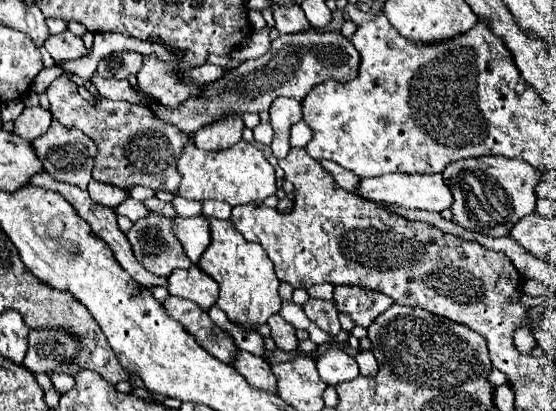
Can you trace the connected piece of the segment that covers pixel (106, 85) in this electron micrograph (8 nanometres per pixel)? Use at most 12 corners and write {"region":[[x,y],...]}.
{"region":[[92,74],[90,82],[104,98],[146,104],[128,80]]}

